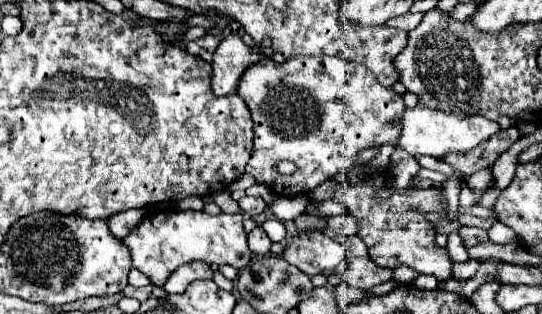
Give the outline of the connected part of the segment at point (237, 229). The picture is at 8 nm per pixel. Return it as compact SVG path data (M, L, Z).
M155 212L149 214L129 236L125 246L131 252L133 266L147 274L155 286L163 286L173 270L191 260L203 260L207 264L231 264L237 270L249 266L251 250L247 248L247 234L243 230L243 214L207 214L207 212Z

